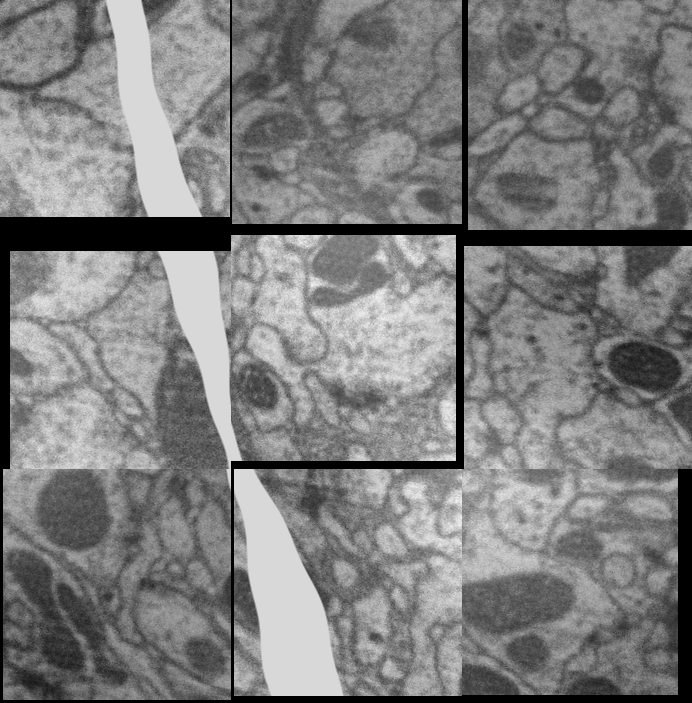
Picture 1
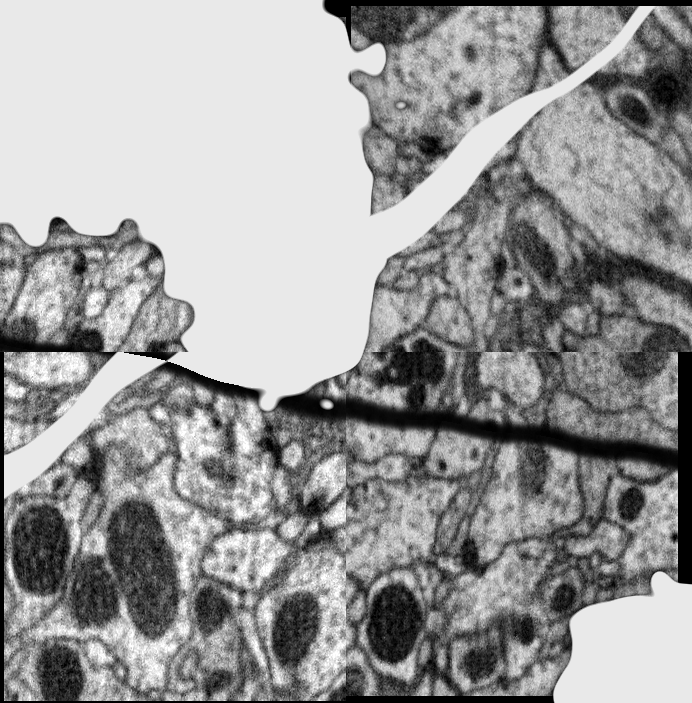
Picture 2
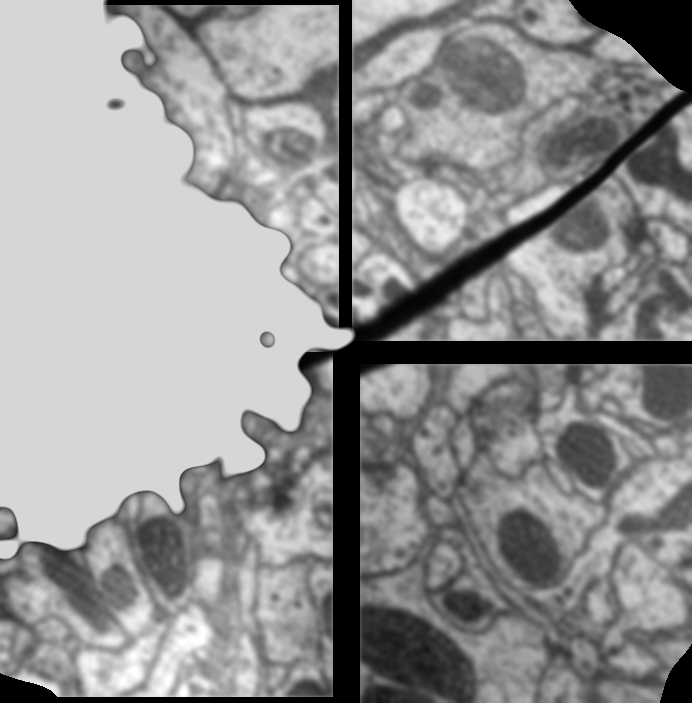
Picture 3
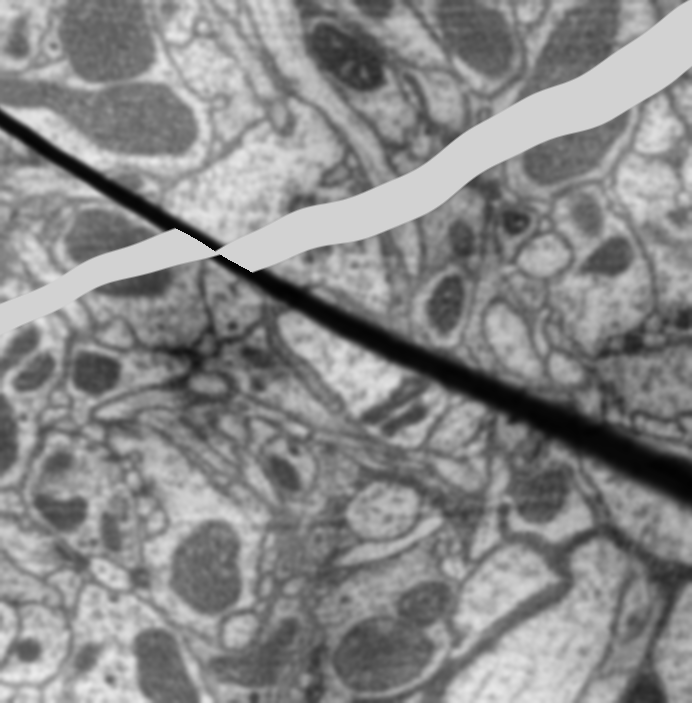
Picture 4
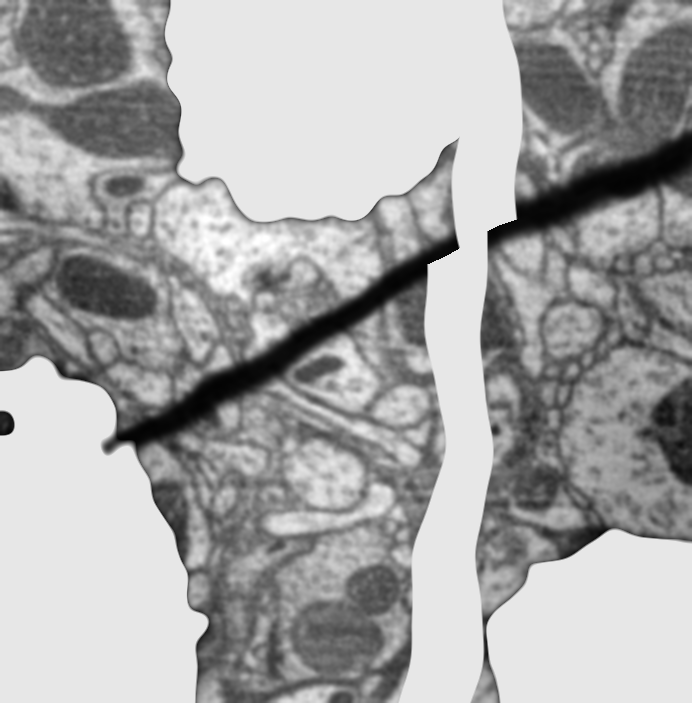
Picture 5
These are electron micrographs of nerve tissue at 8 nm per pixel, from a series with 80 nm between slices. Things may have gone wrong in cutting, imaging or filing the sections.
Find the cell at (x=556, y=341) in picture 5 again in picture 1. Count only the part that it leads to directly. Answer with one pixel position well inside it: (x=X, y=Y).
(x=230, y=295)

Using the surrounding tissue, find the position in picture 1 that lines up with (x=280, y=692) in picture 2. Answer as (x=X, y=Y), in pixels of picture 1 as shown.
(x=672, y=481)

